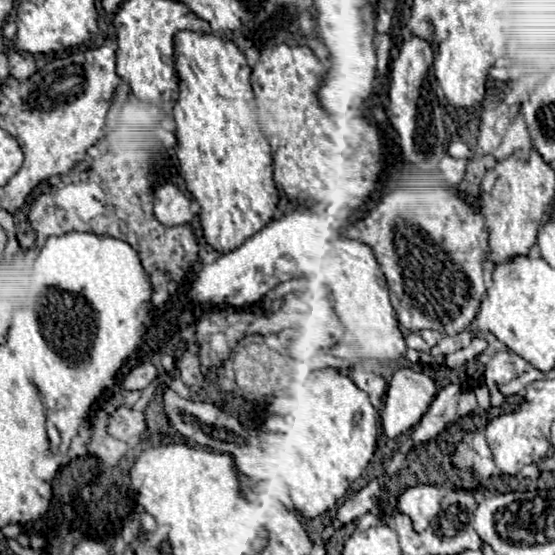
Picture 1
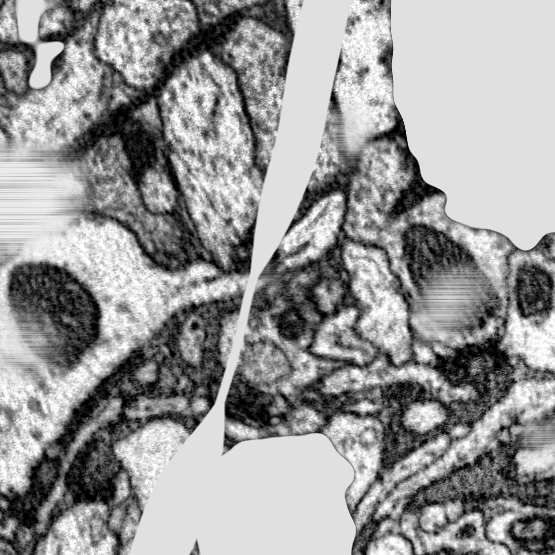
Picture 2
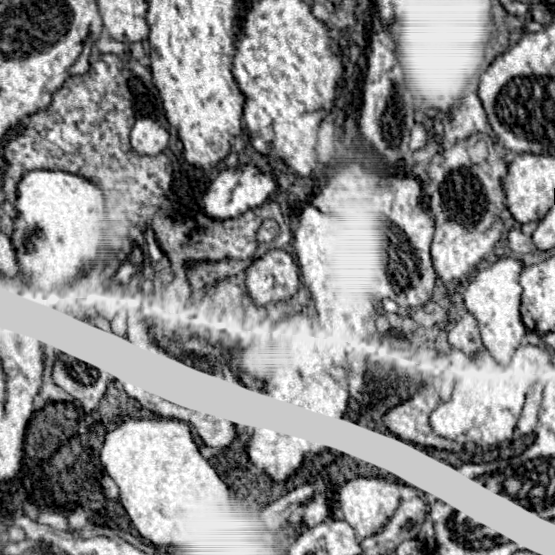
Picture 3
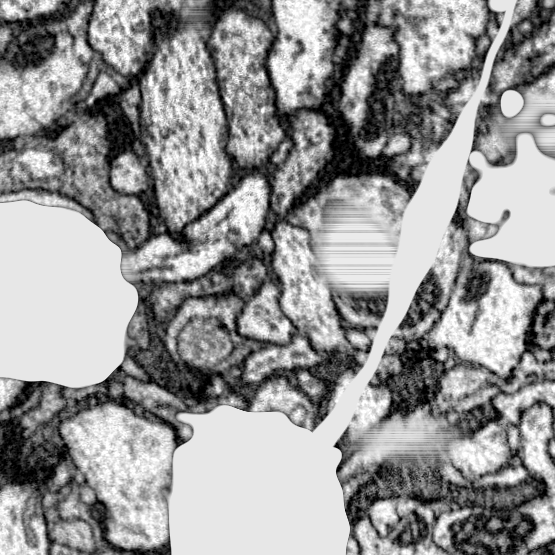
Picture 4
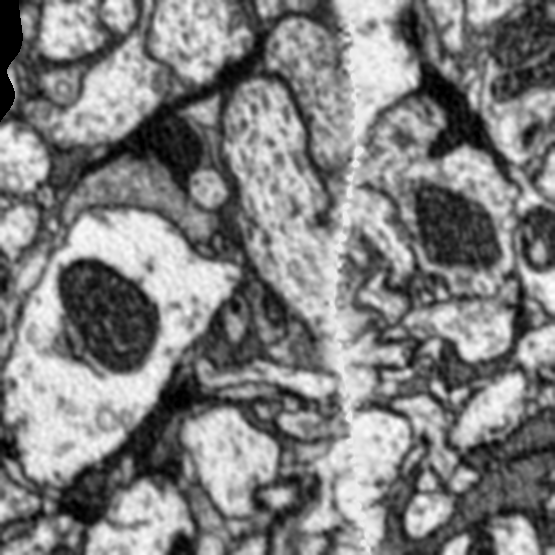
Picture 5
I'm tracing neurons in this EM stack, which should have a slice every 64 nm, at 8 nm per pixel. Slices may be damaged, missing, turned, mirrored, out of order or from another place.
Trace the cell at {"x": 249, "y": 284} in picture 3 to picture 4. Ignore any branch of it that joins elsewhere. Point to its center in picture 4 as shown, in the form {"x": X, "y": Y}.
{"x": 262, "y": 321}

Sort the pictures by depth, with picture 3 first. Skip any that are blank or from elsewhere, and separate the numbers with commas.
3, 1, 4, 2, 5

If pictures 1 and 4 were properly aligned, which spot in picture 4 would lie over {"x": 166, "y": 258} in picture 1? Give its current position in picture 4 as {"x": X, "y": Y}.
{"x": 118, "y": 225}

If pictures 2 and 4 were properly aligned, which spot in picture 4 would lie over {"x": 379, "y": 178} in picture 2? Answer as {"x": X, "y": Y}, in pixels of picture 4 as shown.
{"x": 305, "y": 153}

